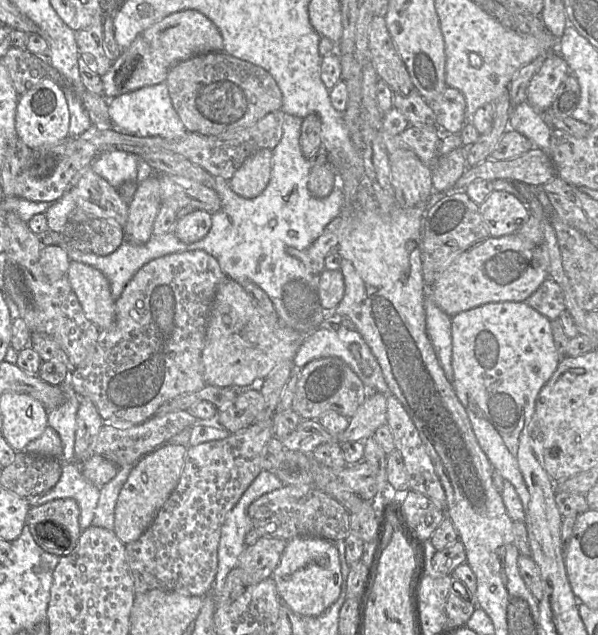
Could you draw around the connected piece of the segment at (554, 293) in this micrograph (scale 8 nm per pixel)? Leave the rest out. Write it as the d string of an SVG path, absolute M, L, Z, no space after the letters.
M547 278L525 302L549 320L559 319L566 310L563 291L551 278Z

